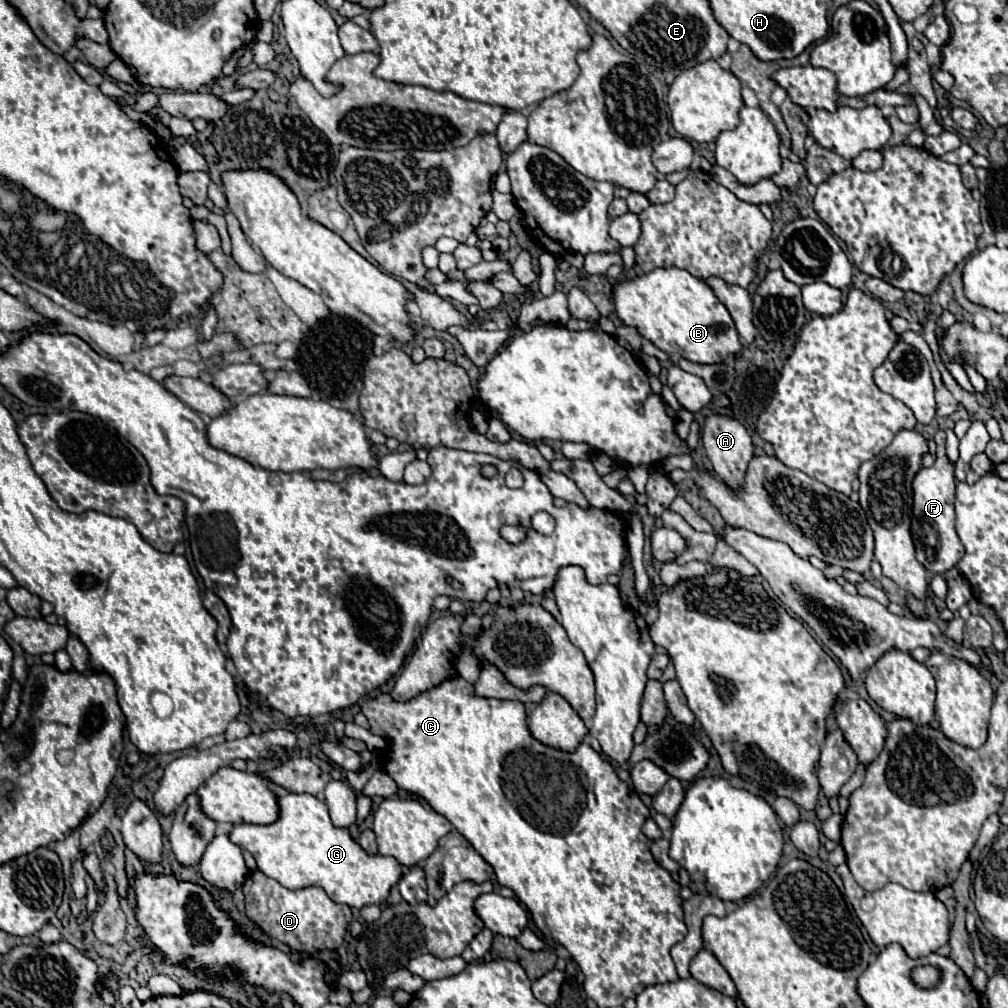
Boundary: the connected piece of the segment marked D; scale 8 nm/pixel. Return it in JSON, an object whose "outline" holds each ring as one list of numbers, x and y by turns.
{"outline":[[253,871,243,883,245,913,247,917,269,937,279,943,289,945,293,951,315,955,319,951,333,951,343,943,345,931,351,923,351,909,347,905,335,903,327,897,321,887,305,889,285,889,275,879,269,879,261,871]]}

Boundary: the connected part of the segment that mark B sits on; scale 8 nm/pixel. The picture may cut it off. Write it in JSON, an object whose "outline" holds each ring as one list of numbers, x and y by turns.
{"outline":[[653,269,645,275,625,279,613,287,611,301,623,325,635,327,641,337,669,355,679,355,695,363,721,363,727,355,739,355,741,351,735,323,725,305,705,281,683,269]]}

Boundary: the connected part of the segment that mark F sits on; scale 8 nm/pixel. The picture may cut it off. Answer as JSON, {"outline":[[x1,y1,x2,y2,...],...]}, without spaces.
{"outline":[[945,431,935,433,937,455,931,467,921,467,913,477,913,515,911,515,911,537,917,551,917,561,933,571,945,573,955,567,963,557,965,549,955,531,955,465,945,455]]}

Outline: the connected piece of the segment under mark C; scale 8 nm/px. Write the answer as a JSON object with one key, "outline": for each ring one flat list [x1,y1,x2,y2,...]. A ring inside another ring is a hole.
{"outline":[[449,679,449,681,441,683,439,687,433,687,425,693,417,695,415,699,411,699,407,703,397,703,391,699,391,695,383,693,377,699,367,699,363,703,363,715,369,719,371,731,389,741,389,751,387,751,389,761,385,763,385,771,391,775,391,779,399,785,399,789,421,795,439,815,447,817,451,821,451,825,473,845,473,849,477,849,477,853,493,867,499,885,513,889,517,899,529,909,535,927,543,933,543,939,559,943,569,951,571,959,577,963,577,967,581,969,581,973,585,977,583,989,589,995,589,999,593,999,599,1007,619,1007,625,1003,625,999,629,999,629,997,635,999,649,985,677,981,677,971,675,971,673,959,669,955,669,949,675,943,679,943,687,931,685,921,683,921,683,909,681,909,683,899,679,895,681,885,677,881,673,881,669,871,665,871,661,865,657,865,655,859,651,857,649,847,653,841,647,839,641,831,645,819,649,817,647,805,631,789,631,783,621,781,617,777,613,765,609,761,603,761,603,757,591,745,583,743,583,745,579,745,579,749,575,753,565,753,565,751,559,751,553,747,545,747,543,743,539,743,531,737,531,733,527,729,527,721,525,721,525,717,527,717,525,707,521,701,475,697,471,683,467,683,465,679]]}

